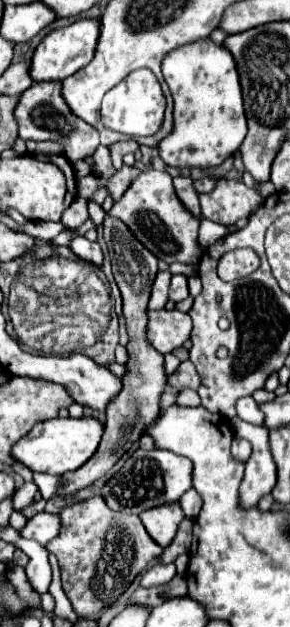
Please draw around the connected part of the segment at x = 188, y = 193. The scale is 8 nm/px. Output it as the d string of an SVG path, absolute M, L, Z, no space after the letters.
M175 177L173 179L177 197L183 201L183 205L197 217L199 215L199 195L193 187L193 179L191 177Z

